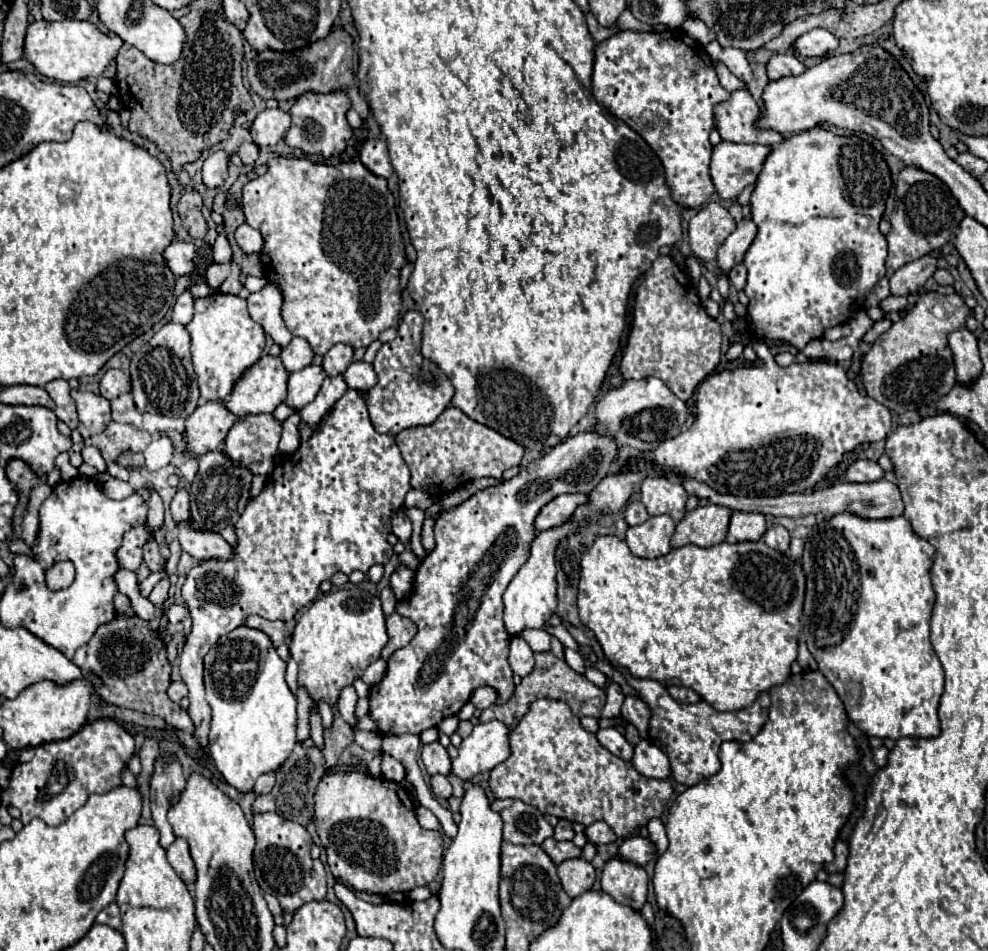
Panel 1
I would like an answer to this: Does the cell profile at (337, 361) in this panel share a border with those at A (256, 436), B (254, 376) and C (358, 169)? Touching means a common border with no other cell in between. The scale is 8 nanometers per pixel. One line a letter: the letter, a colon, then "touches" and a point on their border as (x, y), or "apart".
A: apart
B: apart
C: touches (337, 344)

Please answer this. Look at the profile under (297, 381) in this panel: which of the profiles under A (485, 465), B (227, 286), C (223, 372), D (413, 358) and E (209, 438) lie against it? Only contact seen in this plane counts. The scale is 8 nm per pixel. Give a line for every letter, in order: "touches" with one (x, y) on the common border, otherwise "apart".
A: apart
B: apart
C: apart
D: apart
E: apart

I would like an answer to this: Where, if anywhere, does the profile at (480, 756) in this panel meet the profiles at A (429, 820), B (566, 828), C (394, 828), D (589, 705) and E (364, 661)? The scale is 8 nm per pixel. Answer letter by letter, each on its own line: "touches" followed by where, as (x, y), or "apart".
A: apart
B: apart
C: apart
D: touches (499, 721)
E: apart

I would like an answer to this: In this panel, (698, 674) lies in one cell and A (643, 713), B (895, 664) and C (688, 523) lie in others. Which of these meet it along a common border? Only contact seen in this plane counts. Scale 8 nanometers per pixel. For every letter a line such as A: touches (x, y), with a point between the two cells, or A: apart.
A: apart
B: touches (803, 600)
C: touches (698, 545)

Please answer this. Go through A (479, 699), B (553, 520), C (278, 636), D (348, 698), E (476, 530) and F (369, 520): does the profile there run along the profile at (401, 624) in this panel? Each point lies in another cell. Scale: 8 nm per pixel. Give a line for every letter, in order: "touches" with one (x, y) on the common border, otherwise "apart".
A: apart
B: apart
C: apart
D: apart
E: touches (410, 639)
F: apart

